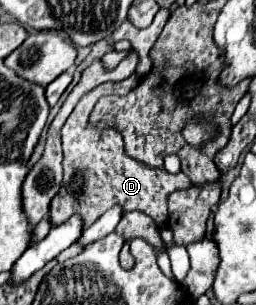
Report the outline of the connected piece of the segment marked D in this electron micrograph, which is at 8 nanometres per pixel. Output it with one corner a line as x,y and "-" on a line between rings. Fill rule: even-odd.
130,75
124,81
118,83
102,83
96,89
92,89
88,95
84,95
78,105
74,107
72,115
62,127
62,149
64,149
64,179
60,185
60,191
50,201
50,225
58,227
60,223
66,223
72,215
82,217
82,229
90,227
102,213
106,213
110,207
120,205
124,213
128,211
142,211
154,219
158,227
164,227
168,215
166,215
166,195
178,189
186,189
192,183
186,179
186,175
170,175
166,169
152,169
136,159
130,159
124,155
122,147
122,135
114,129
96,131
88,125
88,115
96,101
104,95
126,96
140,81
140,75

